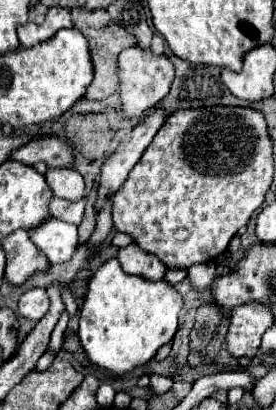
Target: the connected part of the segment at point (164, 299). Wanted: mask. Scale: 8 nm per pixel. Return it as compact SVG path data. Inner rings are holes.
M108 259L88 283L80 309L78 339L92 363L112 373L128 373L148 363L162 345L172 341L180 309L182 297L166 279L150 281L124 273L118 259Z

